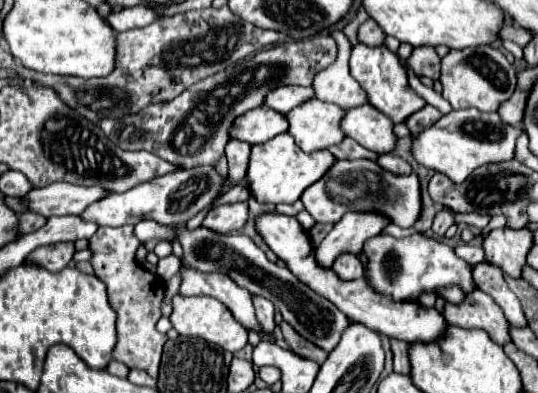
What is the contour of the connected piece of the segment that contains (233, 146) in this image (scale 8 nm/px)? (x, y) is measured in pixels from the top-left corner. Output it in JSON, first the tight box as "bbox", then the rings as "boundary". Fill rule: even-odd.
{"bbox":[217,140,250,199],"boundary":[[[230,140],[230,142],[226,144],[228,180],[226,180],[226,184],[222,186],[222,191],[217,199],[228,192],[234,184],[242,182],[242,178],[246,176],[246,162],[248,162],[248,154],[250,154],[250,144],[246,144],[246,142]]]}

